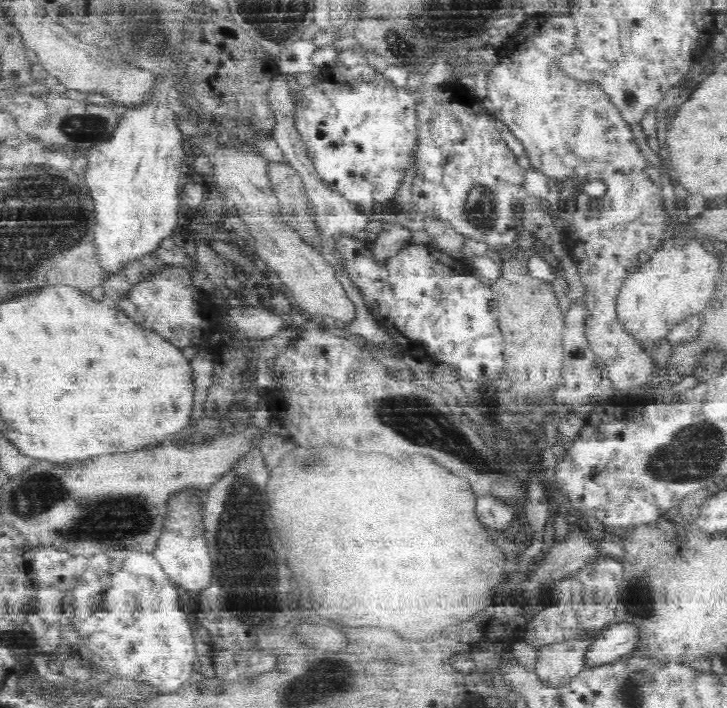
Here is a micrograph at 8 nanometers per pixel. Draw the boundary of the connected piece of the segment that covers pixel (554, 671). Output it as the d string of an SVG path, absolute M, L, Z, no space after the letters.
M586 637L576 642L560 642L540 648L537 651L538 661L535 666L540 682L558 687L584 671L586 669L586 665L583 664L584 654L592 639Z

